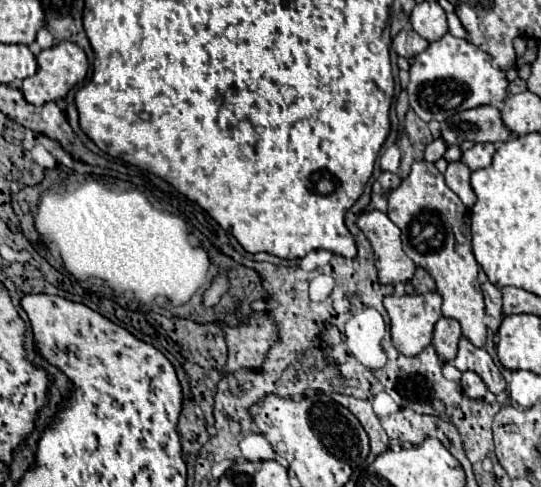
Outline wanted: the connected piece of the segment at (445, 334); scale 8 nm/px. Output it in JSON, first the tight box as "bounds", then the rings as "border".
{"bounds":[433,317,461,361],"border":[[[441,317],[435,325],[435,333],[433,333],[433,347],[437,349],[437,353],[441,355],[441,359],[451,361],[457,355],[457,343],[461,339],[461,329],[459,329],[459,321],[451,319],[451,317]]]}

